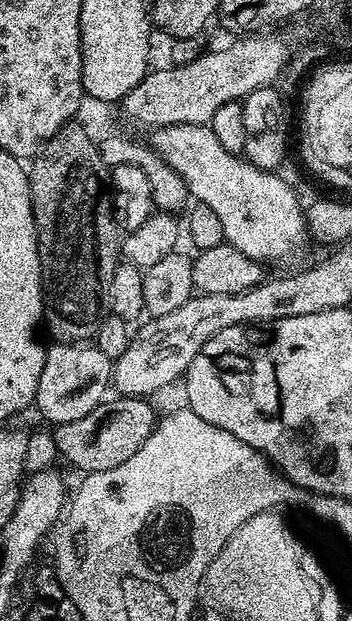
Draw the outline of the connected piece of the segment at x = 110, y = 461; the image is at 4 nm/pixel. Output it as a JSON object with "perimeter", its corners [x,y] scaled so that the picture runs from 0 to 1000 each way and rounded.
{"perimeter":[[[321,641],[273,652],[239,673],[216,673],[216,680],[168,683],[151,691],[153,717],[165,720],[168,736],[179,742],[213,747],[233,763],[281,760],[327,754],[375,731],[420,705],[438,689],[443,668],[403,641]]]}

